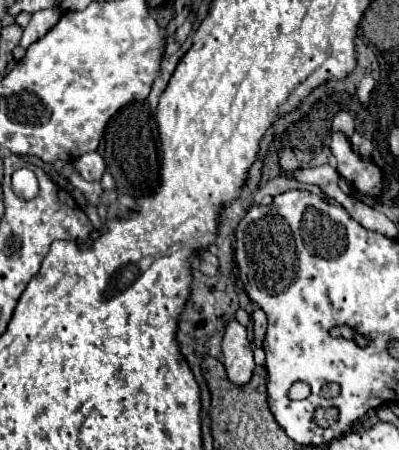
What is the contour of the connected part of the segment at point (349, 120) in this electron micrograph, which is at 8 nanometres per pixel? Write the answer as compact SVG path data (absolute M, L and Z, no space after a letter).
M340 111L332 121L332 131L340 131L346 137L350 137L354 133L354 117L346 111Z

